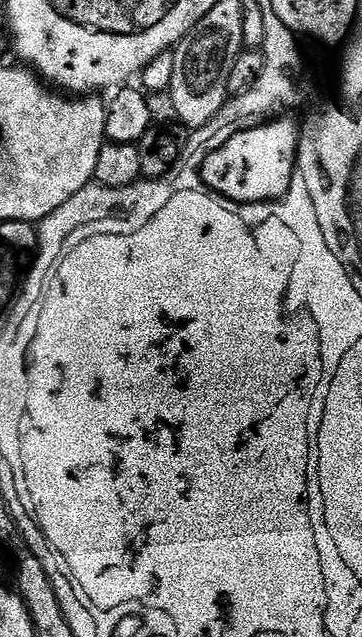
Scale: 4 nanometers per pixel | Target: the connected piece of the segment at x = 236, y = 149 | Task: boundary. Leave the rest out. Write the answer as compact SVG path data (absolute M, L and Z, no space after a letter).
M292 124L272 125L270 128L258 128L257 131L245 131L242 137L235 138L231 144L214 153L205 162L206 181L230 198L270 199L287 188L296 142L296 131Z

